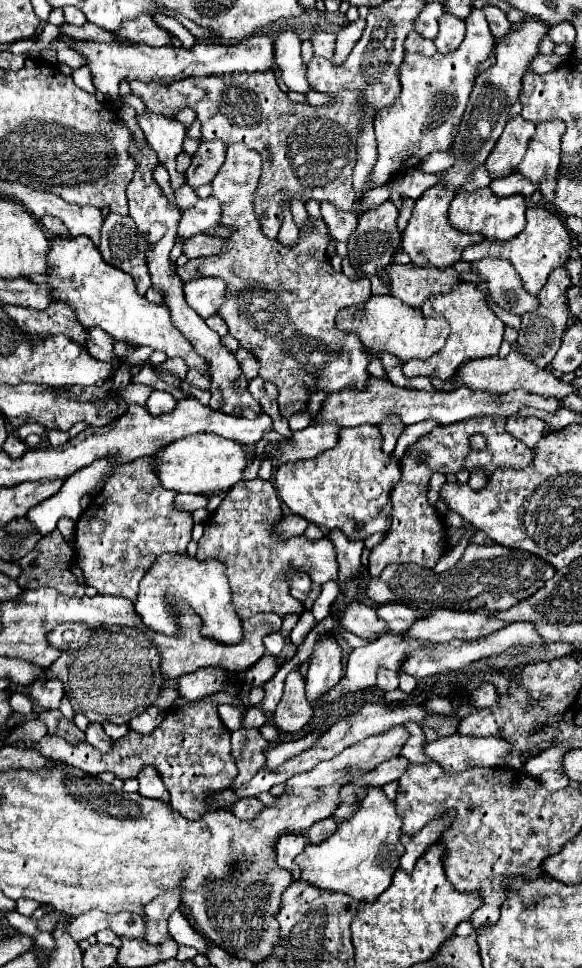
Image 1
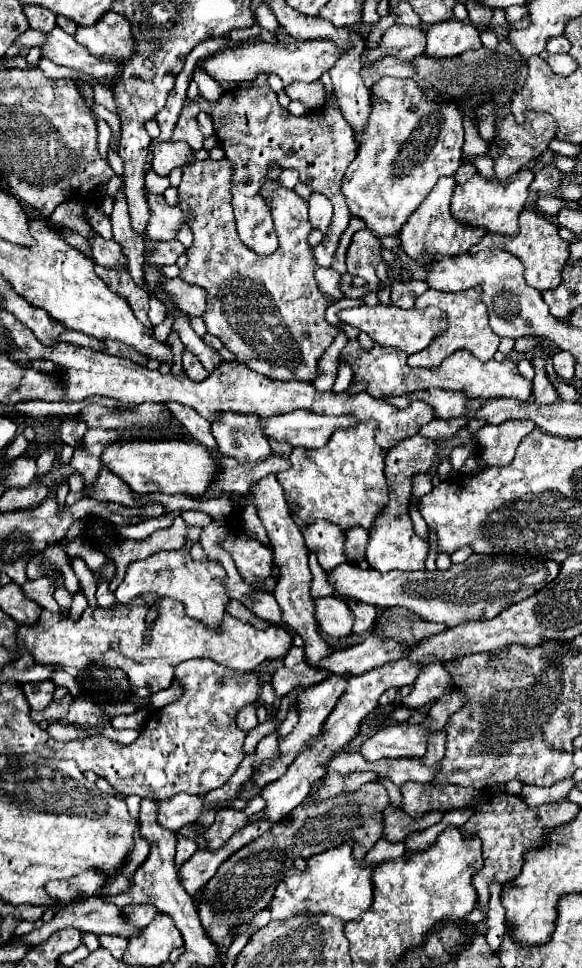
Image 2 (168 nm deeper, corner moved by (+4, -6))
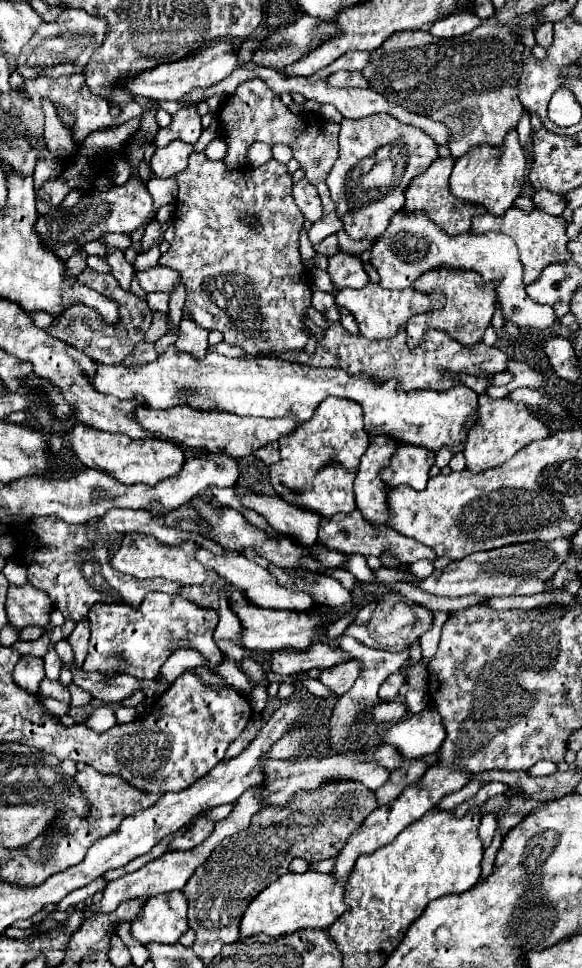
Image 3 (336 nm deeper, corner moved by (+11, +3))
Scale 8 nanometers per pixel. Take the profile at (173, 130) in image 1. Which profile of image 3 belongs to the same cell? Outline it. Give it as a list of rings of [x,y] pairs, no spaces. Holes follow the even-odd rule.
[[[173,140],[169,146],[155,150],[149,166],[155,172],[155,176],[169,178],[169,176],[175,176],[177,172],[187,168],[187,158],[191,152],[193,152],[191,144],[185,144],[181,140]]]

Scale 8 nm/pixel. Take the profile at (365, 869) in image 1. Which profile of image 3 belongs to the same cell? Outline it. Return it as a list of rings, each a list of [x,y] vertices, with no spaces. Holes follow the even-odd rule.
[[[307,870],[303,874],[285,874],[283,880],[269,884],[257,898],[249,904],[241,918],[241,936],[253,936],[265,932],[267,936],[283,936],[285,932],[295,932],[301,928],[329,928],[343,912],[345,904],[345,882],[331,874],[321,874],[317,870]]]

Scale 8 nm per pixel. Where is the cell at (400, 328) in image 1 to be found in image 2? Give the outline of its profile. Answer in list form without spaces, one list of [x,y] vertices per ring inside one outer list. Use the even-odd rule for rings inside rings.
[[[360,305],[360,307],[338,311],[338,317],[340,317],[340,321],[346,321],[346,323],[358,327],[360,331],[368,333],[374,343],[384,345],[384,347],[396,347],[408,355],[426,349],[432,343],[432,339],[436,339],[440,333],[444,333],[448,329],[446,313],[436,307],[400,309],[400,307],[392,307],[392,305],[374,305],[374,307]]]

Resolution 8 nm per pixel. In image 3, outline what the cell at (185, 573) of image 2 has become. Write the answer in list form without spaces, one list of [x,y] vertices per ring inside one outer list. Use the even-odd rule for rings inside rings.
[[[129,534],[123,538],[117,554],[113,556],[111,560],[111,566],[115,570],[119,570],[121,574],[127,574],[127,576],[133,576],[137,580],[147,580],[147,578],[155,578],[155,576],[161,576],[165,580],[171,580],[171,582],[181,582],[185,586],[191,586],[191,584],[197,584],[197,586],[211,586],[219,576],[213,572],[213,570],[207,570],[201,562],[197,562],[195,558],[195,552],[199,550],[199,544],[187,544],[187,548],[183,546],[167,546],[167,544],[161,544],[157,542],[157,538],[153,536],[141,536],[141,534]]]

